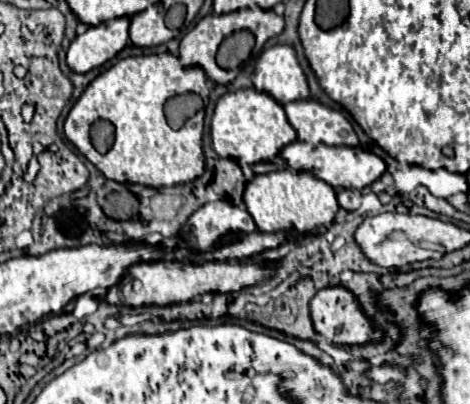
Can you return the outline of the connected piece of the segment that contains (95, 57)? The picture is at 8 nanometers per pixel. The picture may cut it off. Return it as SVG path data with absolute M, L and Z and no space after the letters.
M121 17L121 19L111 19L107 23L101 23L97 27L89 27L83 35L77 35L73 39L73 43L67 49L67 65L71 71L75 73L87 73L107 61L111 61L129 41L129 19Z

